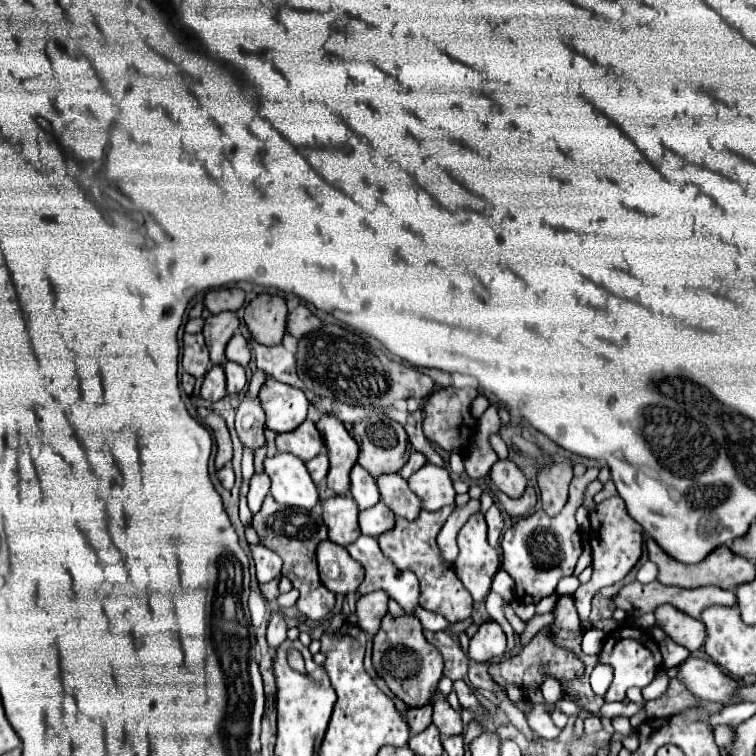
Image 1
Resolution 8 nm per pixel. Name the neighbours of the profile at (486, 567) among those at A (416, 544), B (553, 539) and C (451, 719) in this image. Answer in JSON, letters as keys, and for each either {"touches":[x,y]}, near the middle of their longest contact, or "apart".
{"A":{"touches":[462,584]},"B":{"touches":[500,560]},"C":"apart"}

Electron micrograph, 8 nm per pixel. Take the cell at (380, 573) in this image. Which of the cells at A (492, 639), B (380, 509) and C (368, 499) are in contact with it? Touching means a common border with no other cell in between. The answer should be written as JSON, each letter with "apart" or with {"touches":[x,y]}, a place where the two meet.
{"A":"apart","B":{"touches":[369,535]},"C":"apart"}

